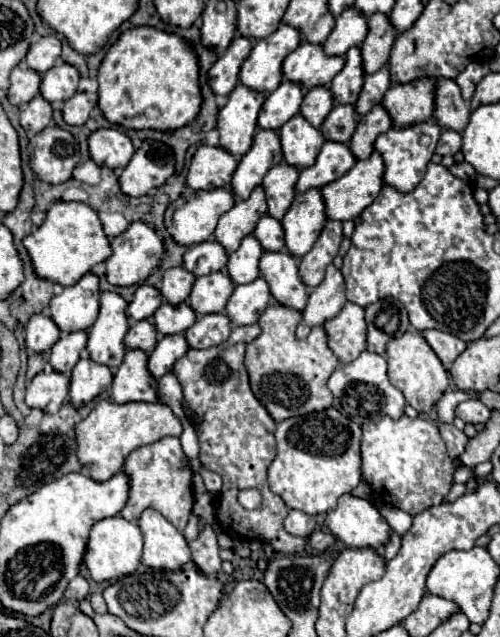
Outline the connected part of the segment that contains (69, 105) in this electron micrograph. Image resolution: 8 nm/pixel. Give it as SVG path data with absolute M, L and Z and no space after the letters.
M77 92L63 106L63 120L69 126L81 126L87 122L89 112L97 106L97 94Z

